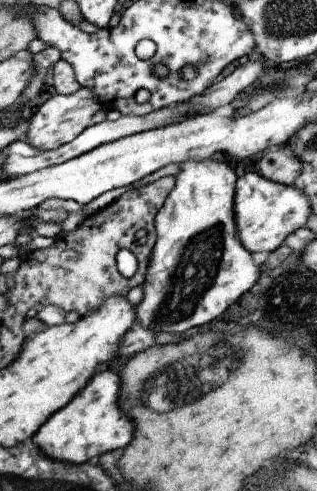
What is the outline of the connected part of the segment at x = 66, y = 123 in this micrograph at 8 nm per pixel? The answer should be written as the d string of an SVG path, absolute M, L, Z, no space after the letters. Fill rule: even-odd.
M92 87L80 88L76 93L65 96L57 94L47 99L30 119L26 132L26 142L39 150L55 150L73 139L76 139L89 125L92 116L102 109L99 99L94 95Z

